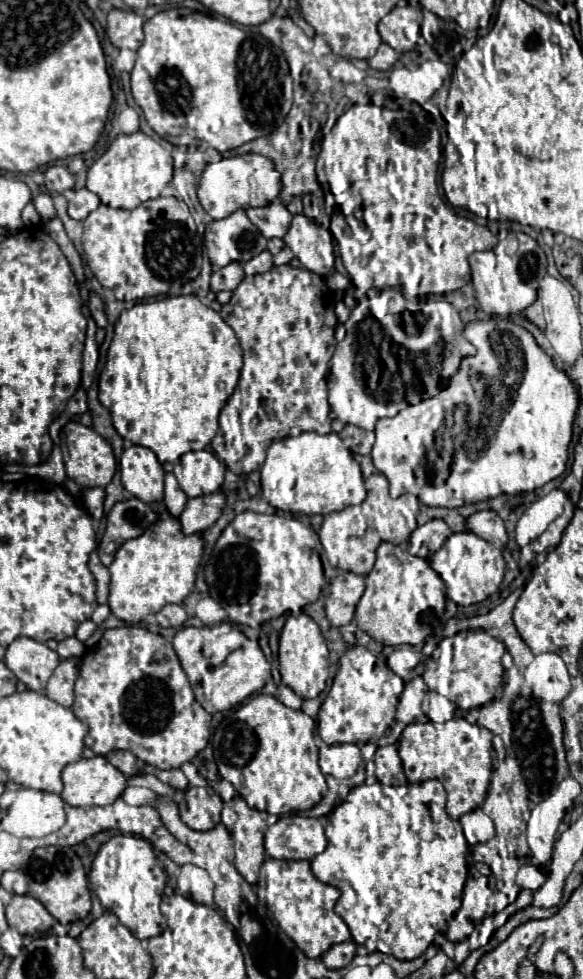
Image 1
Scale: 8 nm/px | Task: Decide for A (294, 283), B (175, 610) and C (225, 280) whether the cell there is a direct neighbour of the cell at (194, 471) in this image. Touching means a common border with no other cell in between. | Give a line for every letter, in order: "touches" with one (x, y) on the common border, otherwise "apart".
A: touches (218, 457)
B: apart
C: apart

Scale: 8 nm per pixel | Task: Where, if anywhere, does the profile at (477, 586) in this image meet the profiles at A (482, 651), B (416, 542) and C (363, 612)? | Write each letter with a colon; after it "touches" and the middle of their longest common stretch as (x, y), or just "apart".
A: apart
B: touches (438, 549)
C: touches (438, 574)

